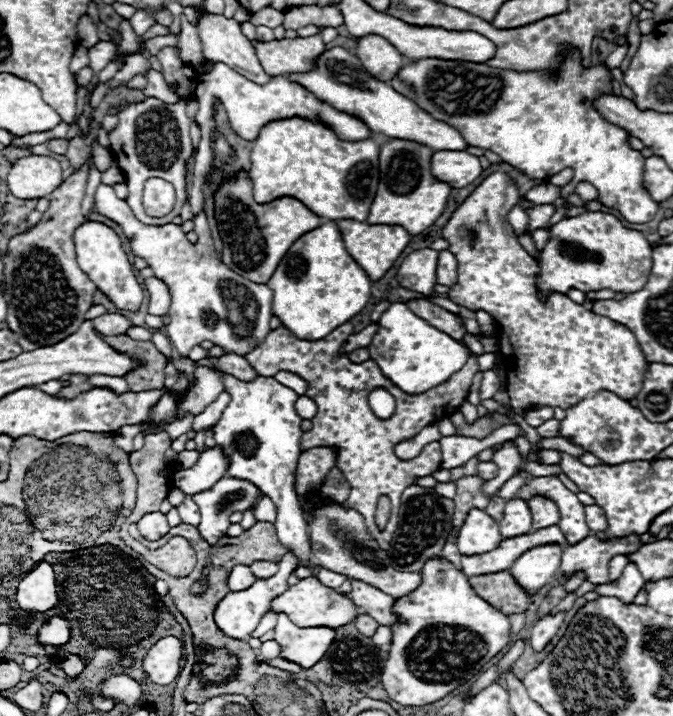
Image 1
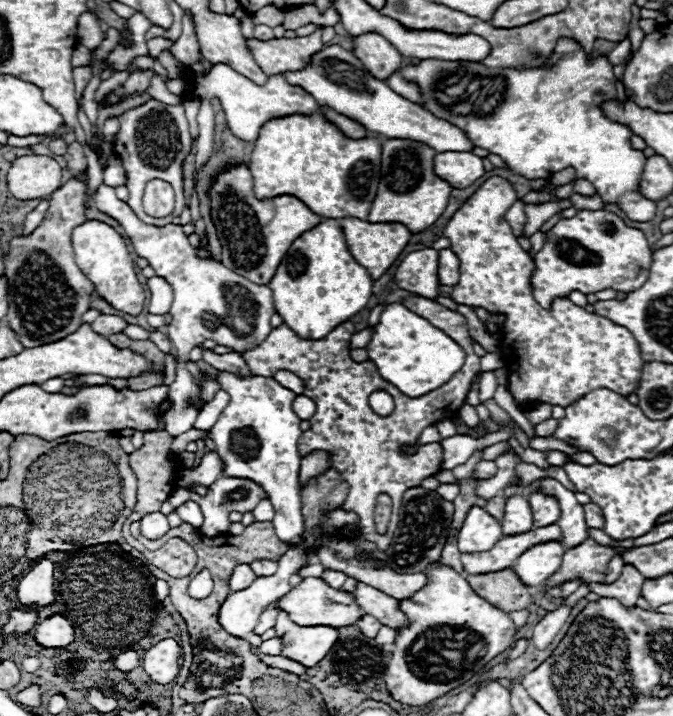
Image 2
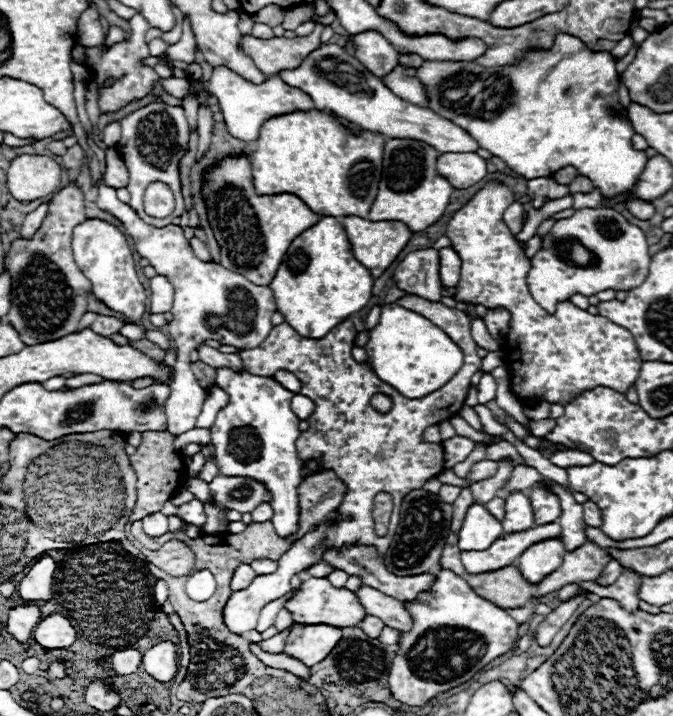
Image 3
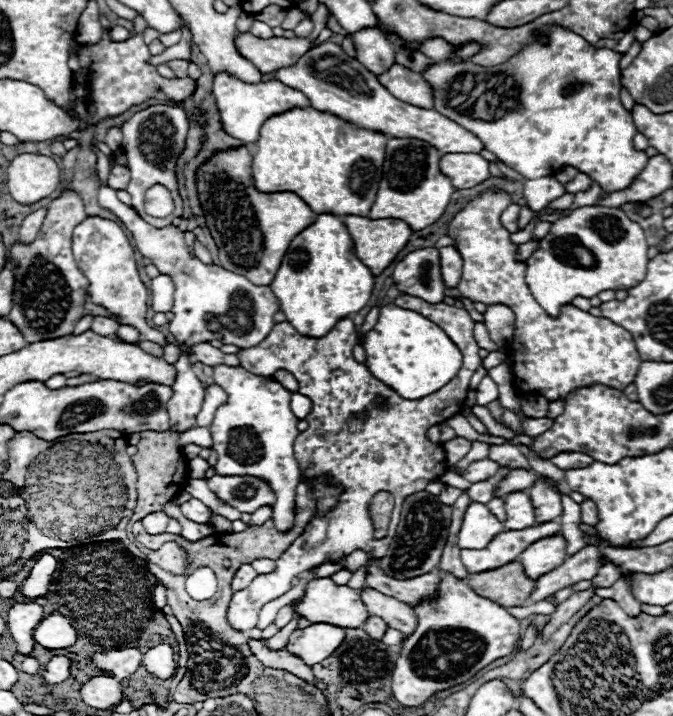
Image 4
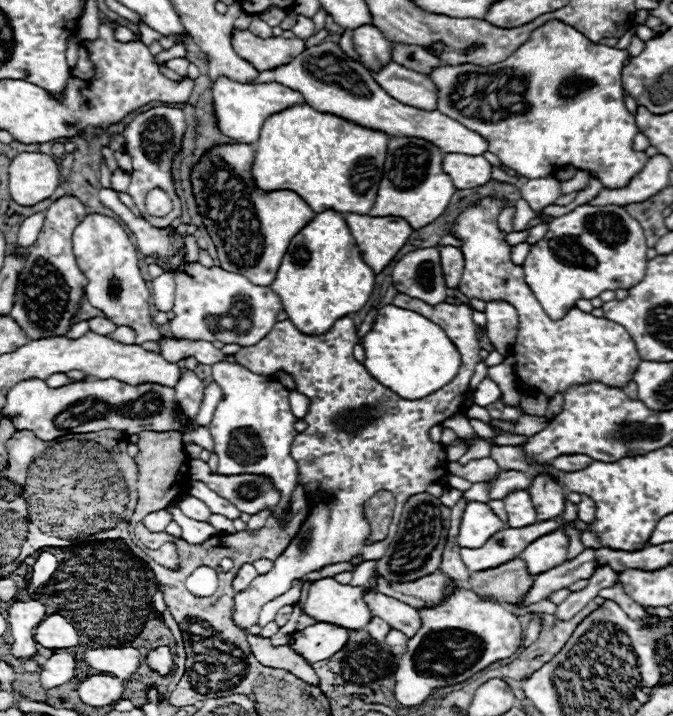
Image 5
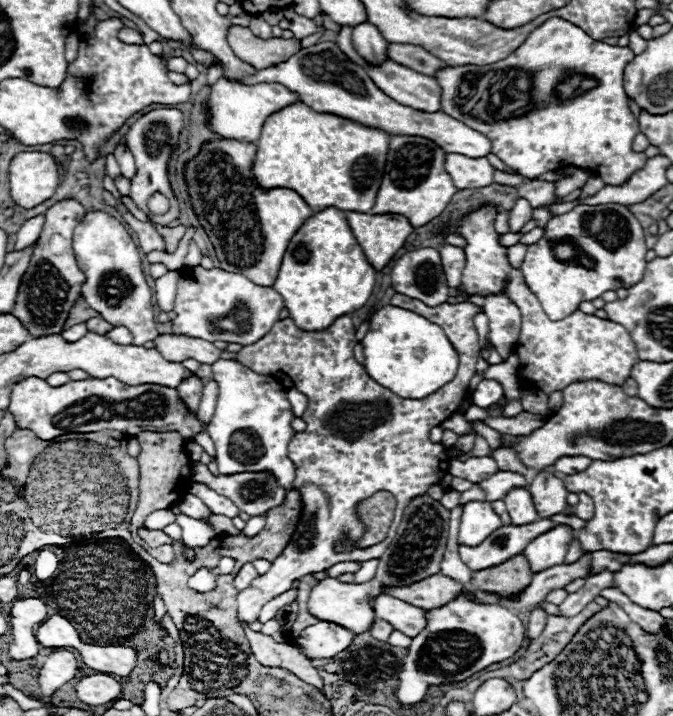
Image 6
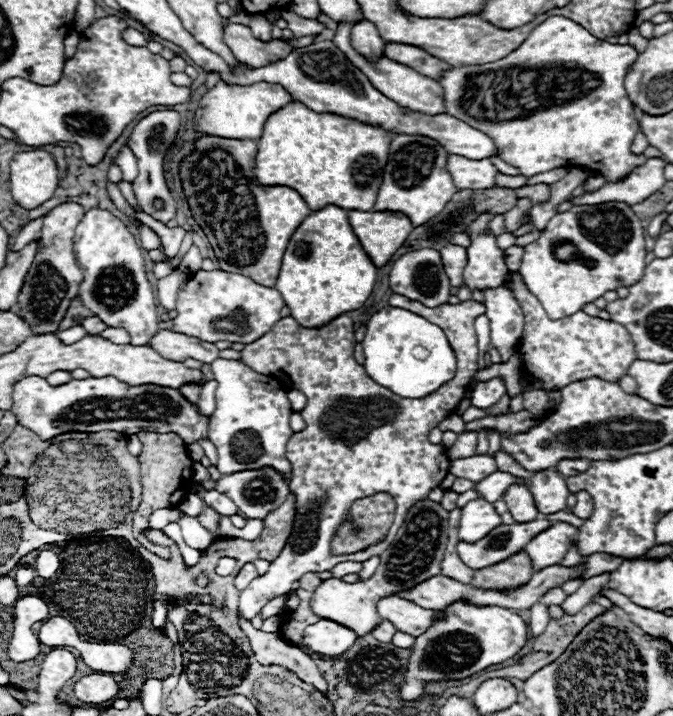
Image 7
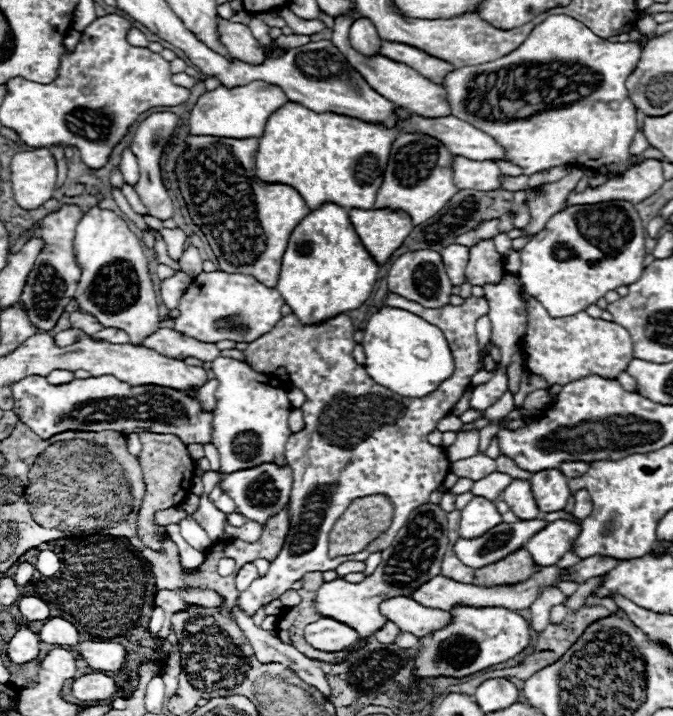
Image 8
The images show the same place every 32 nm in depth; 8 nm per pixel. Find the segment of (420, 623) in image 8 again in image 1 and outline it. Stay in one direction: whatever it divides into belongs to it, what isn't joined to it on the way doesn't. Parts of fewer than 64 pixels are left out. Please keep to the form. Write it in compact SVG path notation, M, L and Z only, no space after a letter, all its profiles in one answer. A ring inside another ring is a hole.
M352 580L352 592L348 596L358 606L358 610L372 616L378 624L384 624L384 626L394 624L394 614L392 614L394 598L392 596L360 580Z

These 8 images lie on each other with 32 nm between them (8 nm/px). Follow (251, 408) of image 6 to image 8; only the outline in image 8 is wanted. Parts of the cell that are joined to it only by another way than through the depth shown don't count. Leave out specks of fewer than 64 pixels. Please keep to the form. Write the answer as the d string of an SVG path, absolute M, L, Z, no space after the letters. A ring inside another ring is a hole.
M218 356L212 362L212 372L220 382L216 390L216 410L212 420L212 442L220 454L220 472L230 474L244 468L254 468L264 462L274 462L278 466L286 466L284 446L290 438L288 416L290 416L290 400L286 390L274 376L256 374L244 362L234 358Z

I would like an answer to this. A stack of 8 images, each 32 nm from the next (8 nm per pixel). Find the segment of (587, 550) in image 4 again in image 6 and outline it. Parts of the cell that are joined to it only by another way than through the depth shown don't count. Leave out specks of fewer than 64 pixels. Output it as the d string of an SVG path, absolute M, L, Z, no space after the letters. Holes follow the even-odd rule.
M586 552L574 564L560 564L560 566L552 566L550 570L542 570L542 572L534 574L532 584L520 594L518 600L498 600L498 596L484 594L484 592L476 592L476 598L478 598L478 602L498 602L498 604L504 604L506 608L526 610L526 608L542 602L548 592L564 588L566 584L570 584L578 578L588 578L590 560L592 560L592 552Z

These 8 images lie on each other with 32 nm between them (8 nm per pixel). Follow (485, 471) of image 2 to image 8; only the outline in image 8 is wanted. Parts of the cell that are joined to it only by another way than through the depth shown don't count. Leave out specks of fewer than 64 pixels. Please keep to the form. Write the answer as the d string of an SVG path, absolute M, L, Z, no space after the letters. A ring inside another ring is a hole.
M476 454L464 460L456 460L450 464L450 472L458 478L470 478L470 480L482 480L486 474L492 474L496 470L496 462L484 454Z

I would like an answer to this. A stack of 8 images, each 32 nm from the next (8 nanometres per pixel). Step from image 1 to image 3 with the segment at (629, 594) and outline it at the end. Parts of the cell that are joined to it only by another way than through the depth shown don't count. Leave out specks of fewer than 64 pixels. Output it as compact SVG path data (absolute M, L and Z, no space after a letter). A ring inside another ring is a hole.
M624 568L618 582L614 582L614 586L600 586L596 582L580 584L580 588L586 588L588 592L598 594L600 598L618 600L620 606L626 610L638 610L638 586L640 586L640 576L632 568Z

